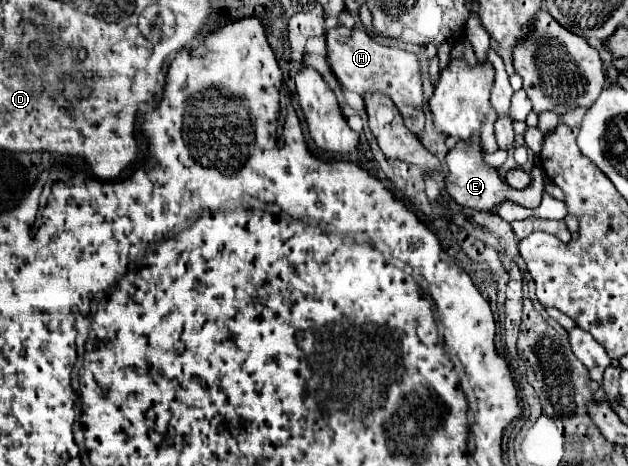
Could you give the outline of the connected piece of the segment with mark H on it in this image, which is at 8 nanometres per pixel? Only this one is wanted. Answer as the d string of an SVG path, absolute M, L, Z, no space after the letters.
M344 26L333 27L326 31L326 41L327 59L339 83L361 97L365 93L377 93L377 91L387 95L403 115L405 127L413 135L421 137L425 127L425 115L423 115L423 87L421 87L419 57L403 47L379 45L373 37L367 35L365 29L355 29L355 27L353 29Z

